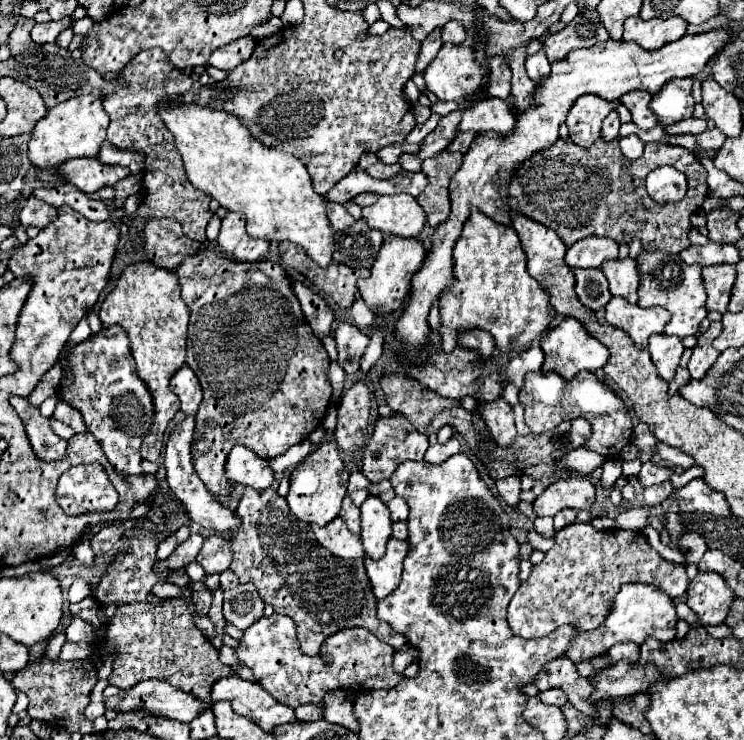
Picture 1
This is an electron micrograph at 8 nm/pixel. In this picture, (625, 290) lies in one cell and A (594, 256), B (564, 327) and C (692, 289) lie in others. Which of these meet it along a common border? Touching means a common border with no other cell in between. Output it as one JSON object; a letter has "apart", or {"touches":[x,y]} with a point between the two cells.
{"A":{"touches":[607,260]},"B":"apart","C":{"touches":[639,280]}}

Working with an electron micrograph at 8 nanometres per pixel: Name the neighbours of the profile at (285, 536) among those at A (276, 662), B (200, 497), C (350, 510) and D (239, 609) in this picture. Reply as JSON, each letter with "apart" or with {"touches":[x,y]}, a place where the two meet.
{"A":{"touches":[331,634]},"B":{"touches":[240,520]},"C":"apart","D":{"touches":[256,590]}}

